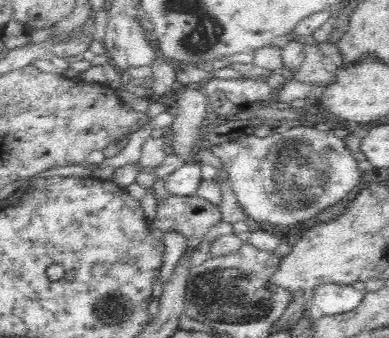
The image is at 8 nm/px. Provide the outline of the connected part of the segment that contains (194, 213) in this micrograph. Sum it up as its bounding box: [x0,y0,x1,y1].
[153,194,222,252]

